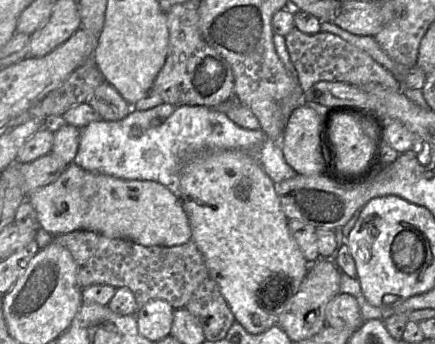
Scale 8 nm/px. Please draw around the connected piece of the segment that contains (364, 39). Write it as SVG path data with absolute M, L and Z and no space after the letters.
M327 21L321 22L321 31L337 35L360 50L368 53L375 61L391 71L395 77L403 74L403 71L411 68L397 63L391 59L378 45L374 36L356 35Z

